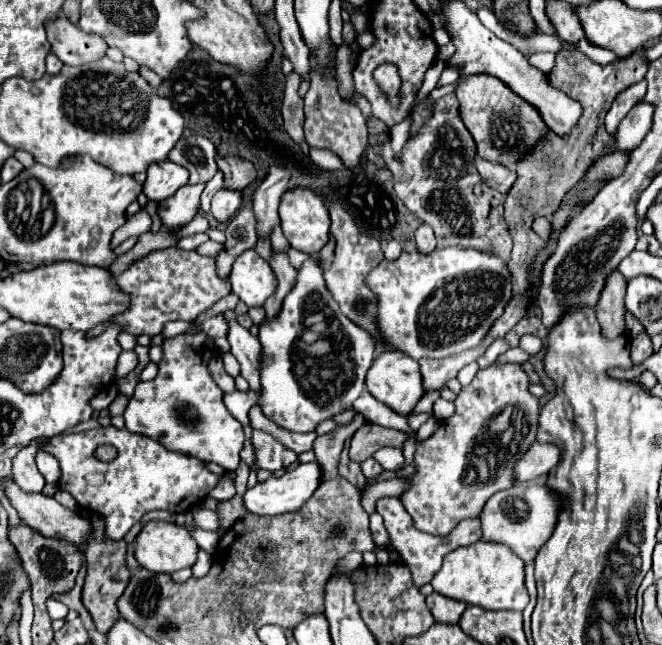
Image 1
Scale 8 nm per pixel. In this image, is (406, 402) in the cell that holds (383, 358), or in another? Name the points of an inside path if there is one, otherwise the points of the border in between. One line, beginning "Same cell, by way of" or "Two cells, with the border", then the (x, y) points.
Same cell, by way of (385, 374), (411, 394)

